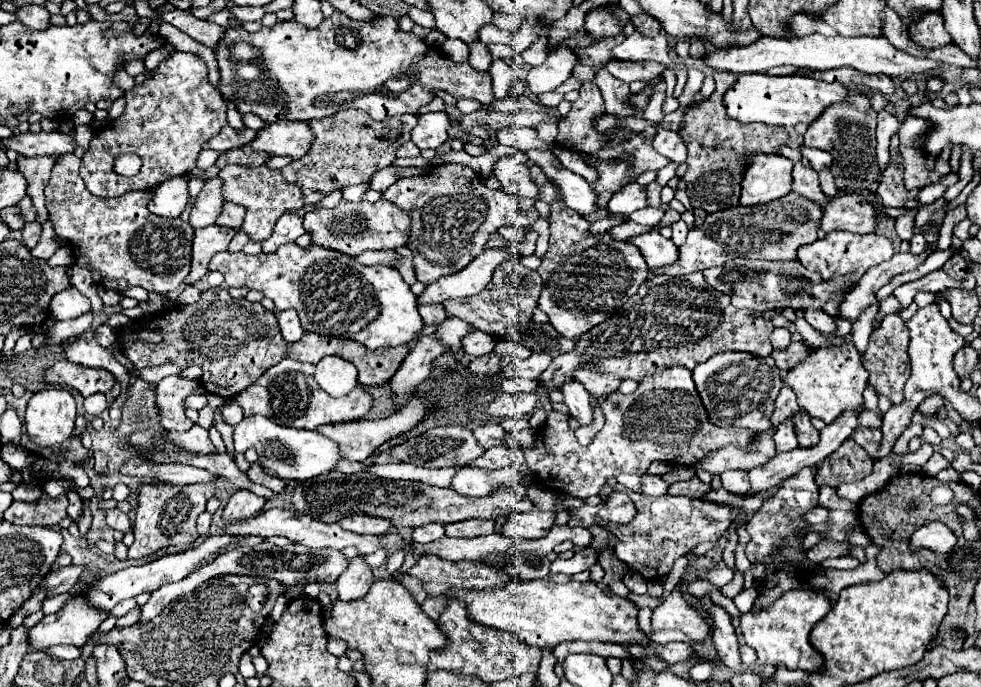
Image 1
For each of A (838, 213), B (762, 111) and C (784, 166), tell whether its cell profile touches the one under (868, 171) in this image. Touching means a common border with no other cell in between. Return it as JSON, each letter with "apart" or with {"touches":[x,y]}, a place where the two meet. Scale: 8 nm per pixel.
{"A":{"touches":[856,192]},"B":{"touches":[828,106]},"C":"apart"}

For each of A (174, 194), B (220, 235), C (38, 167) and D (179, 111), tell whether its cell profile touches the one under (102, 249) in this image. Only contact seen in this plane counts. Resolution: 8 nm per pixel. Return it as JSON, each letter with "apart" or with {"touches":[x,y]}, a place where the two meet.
{"A":{"touches":[158,214]},"B":{"touches":[191,256]},"C":{"touches":[44,192]},"D":{"touches":[105,197]}}

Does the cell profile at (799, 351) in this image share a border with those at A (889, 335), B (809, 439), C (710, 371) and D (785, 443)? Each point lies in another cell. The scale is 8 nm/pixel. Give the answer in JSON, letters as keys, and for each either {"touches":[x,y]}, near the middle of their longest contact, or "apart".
{"A":"apart","B":"apart","C":{"touches":[776,364]},"D":"apart"}

